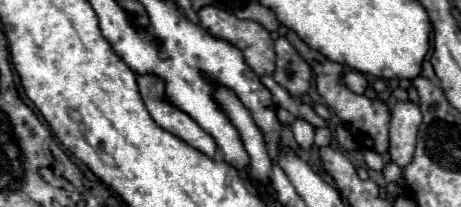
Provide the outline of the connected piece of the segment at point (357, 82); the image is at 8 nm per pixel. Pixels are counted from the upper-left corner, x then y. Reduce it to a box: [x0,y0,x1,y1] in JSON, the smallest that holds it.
[344,70,368,94]

